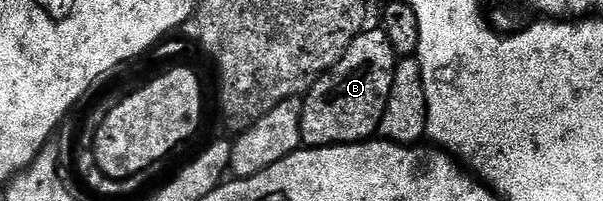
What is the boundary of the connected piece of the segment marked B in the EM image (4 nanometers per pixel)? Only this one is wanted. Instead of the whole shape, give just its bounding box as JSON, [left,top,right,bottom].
[300,27,399,148]

